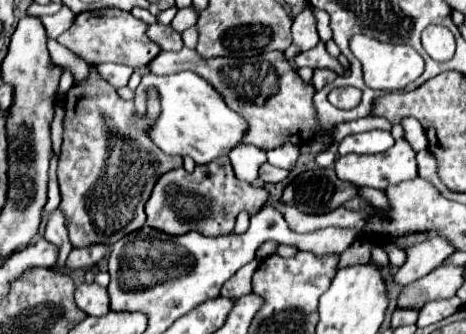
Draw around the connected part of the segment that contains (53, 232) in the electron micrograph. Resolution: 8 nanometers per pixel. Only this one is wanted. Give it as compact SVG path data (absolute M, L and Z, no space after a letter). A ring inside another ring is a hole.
M55 208L51 214L49 214L49 220L47 220L47 228L45 228L45 240L49 242L55 242L59 246L59 262L57 262L57 268L65 266L65 260L67 260L67 254L71 250L71 242L69 242L69 236L67 236L67 228L65 228L65 218L63 218L63 212L59 208Z

